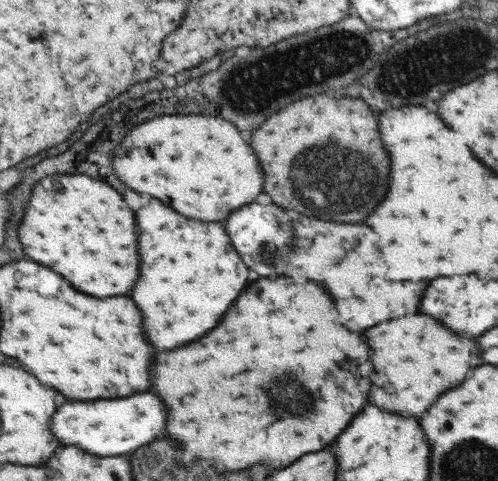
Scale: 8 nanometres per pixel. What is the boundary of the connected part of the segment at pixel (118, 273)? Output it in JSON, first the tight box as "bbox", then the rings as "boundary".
{"bbox":[18,176,140,296],"boundary":[[[90,176],[42,178],[30,196],[18,234],[32,260],[50,266],[90,296],[126,296],[140,276],[136,216],[118,190]]]}

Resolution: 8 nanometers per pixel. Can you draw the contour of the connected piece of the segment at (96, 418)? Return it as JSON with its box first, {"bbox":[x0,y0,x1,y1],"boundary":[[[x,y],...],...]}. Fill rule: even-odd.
{"bbox":[51,394,168,456],"boundary":[[[136,394],[120,400],[74,401],[66,400],[53,415],[51,428],[64,444],[80,446],[98,456],[125,456],[140,446],[152,444],[166,436],[168,408],[156,394]]]}

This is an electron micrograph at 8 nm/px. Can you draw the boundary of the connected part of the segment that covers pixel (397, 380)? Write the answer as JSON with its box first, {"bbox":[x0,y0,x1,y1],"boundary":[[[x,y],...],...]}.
{"bbox":[366,314,482,417],"boundary":[[[406,314],[392,322],[382,322],[374,328],[368,328],[366,336],[370,338],[370,346],[374,352],[372,354],[374,372],[378,374],[378,380],[374,374],[376,386],[372,386],[374,390],[370,388],[370,400],[374,394],[376,406],[399,416],[422,417],[442,394],[445,394],[450,388],[457,388],[458,384],[462,384],[464,378],[468,376],[470,370],[474,370],[482,364],[482,352],[478,350],[478,342],[474,336],[464,334],[464,332],[460,332],[460,334],[450,332],[434,316],[426,316],[426,314]]]}

